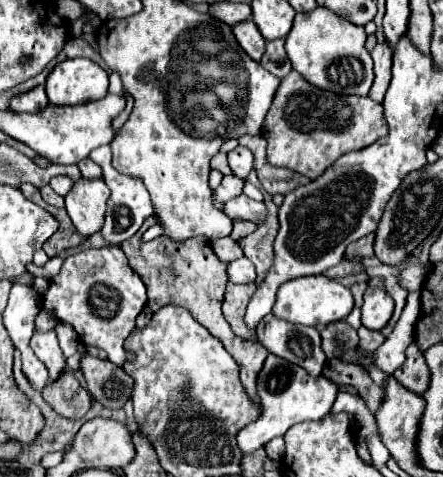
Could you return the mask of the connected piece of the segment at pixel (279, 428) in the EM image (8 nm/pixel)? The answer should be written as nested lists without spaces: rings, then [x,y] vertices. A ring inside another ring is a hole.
[[[269,354],[257,378],[257,390],[259,390],[263,414],[259,416],[259,420],[251,422],[247,428],[239,432],[239,448],[243,450],[243,454],[265,446],[269,440],[277,436],[283,436],[291,426],[299,422],[321,420],[323,416],[327,416],[337,398],[339,386],[325,376],[313,378],[301,366],[289,364],[287,360],[281,360],[279,356]]]

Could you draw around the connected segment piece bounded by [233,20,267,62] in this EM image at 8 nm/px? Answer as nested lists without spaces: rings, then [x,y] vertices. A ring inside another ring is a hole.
[[[247,20],[247,22],[241,22],[237,26],[233,26],[233,32],[237,36],[237,42],[241,44],[241,48],[255,60],[259,62],[263,52],[265,52],[265,38],[261,36],[259,28],[255,26],[253,20]]]

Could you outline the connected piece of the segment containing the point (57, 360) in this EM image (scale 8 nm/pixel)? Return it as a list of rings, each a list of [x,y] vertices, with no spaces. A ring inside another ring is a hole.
[[[53,330],[47,334],[35,332],[31,338],[31,348],[33,348],[35,356],[45,364],[45,368],[49,372],[49,382],[55,382],[65,372],[65,356],[57,344],[55,332]]]

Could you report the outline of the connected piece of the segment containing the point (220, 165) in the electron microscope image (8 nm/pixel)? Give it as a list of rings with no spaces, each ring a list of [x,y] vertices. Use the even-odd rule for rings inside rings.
[[[219,152],[219,154],[211,160],[211,168],[219,170],[221,174],[233,174],[231,168],[229,168],[229,164],[227,164],[227,154],[225,154],[225,152]]]

